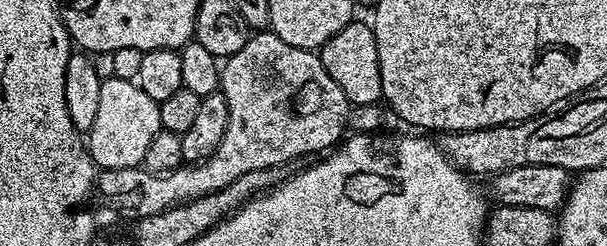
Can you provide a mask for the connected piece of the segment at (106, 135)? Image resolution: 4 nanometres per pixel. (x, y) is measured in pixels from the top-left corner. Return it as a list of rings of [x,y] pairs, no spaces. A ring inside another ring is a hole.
[[[118,79],[103,80],[96,122],[92,122],[88,133],[88,155],[102,170],[139,167],[144,154],[148,154],[152,138],[156,138],[156,134],[163,131],[159,101],[148,98],[148,94],[144,94],[144,90],[140,90],[140,86],[133,79]]]

